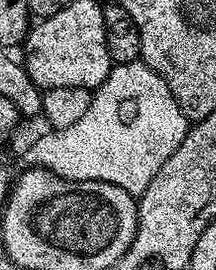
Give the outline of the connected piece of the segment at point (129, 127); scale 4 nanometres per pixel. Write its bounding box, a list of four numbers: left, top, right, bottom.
[27,63,189,197]

